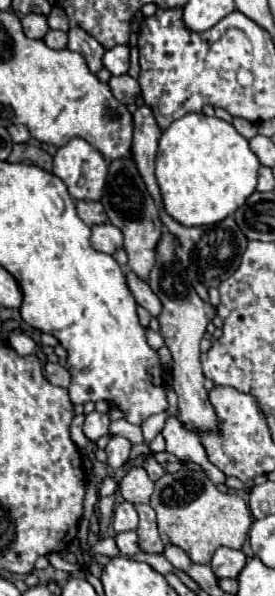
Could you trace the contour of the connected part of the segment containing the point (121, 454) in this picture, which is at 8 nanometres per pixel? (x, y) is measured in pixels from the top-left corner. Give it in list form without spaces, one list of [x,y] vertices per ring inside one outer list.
[[[110,435],[108,445],[106,445],[108,463],[114,469],[122,467],[128,461],[128,457],[130,457],[130,449],[132,449],[132,443],[126,437],[122,437],[122,435]]]

